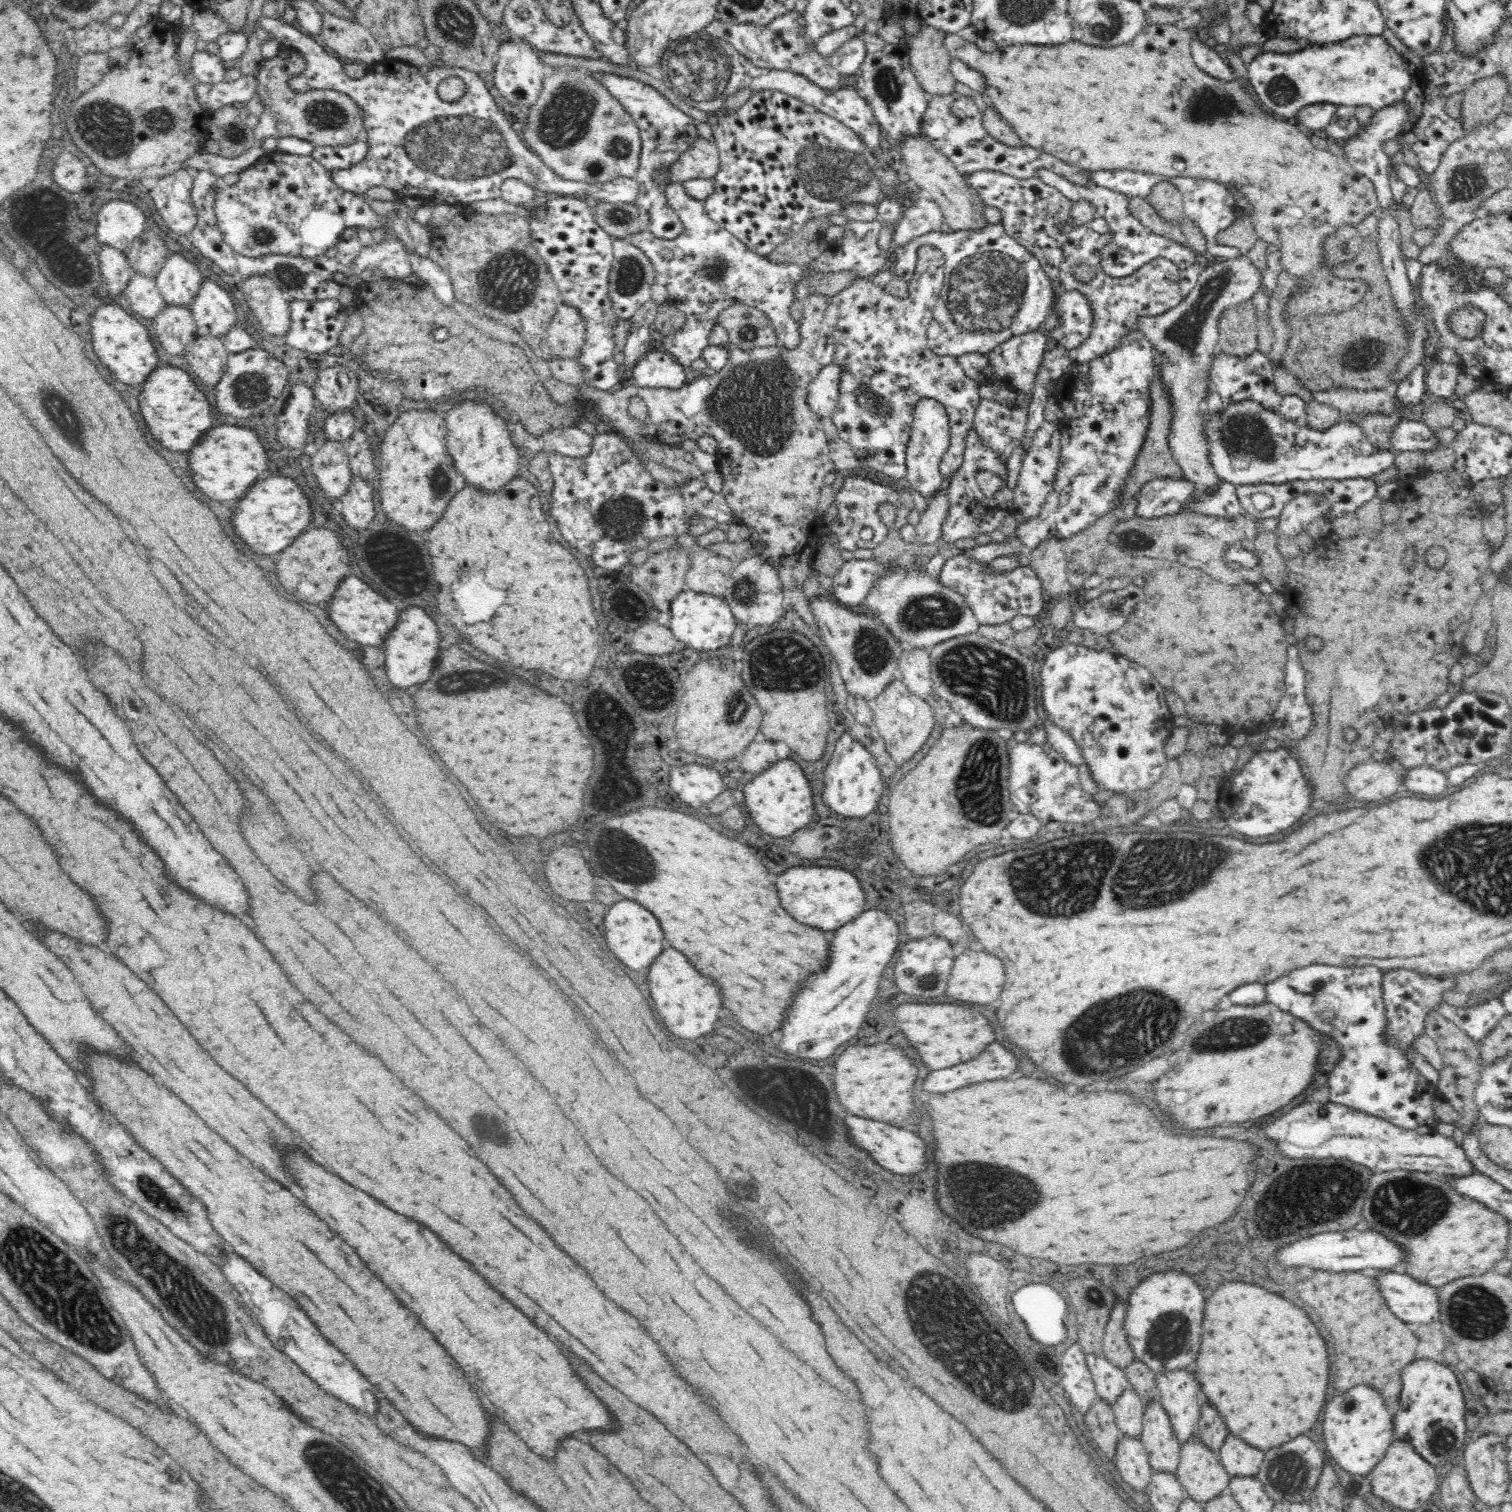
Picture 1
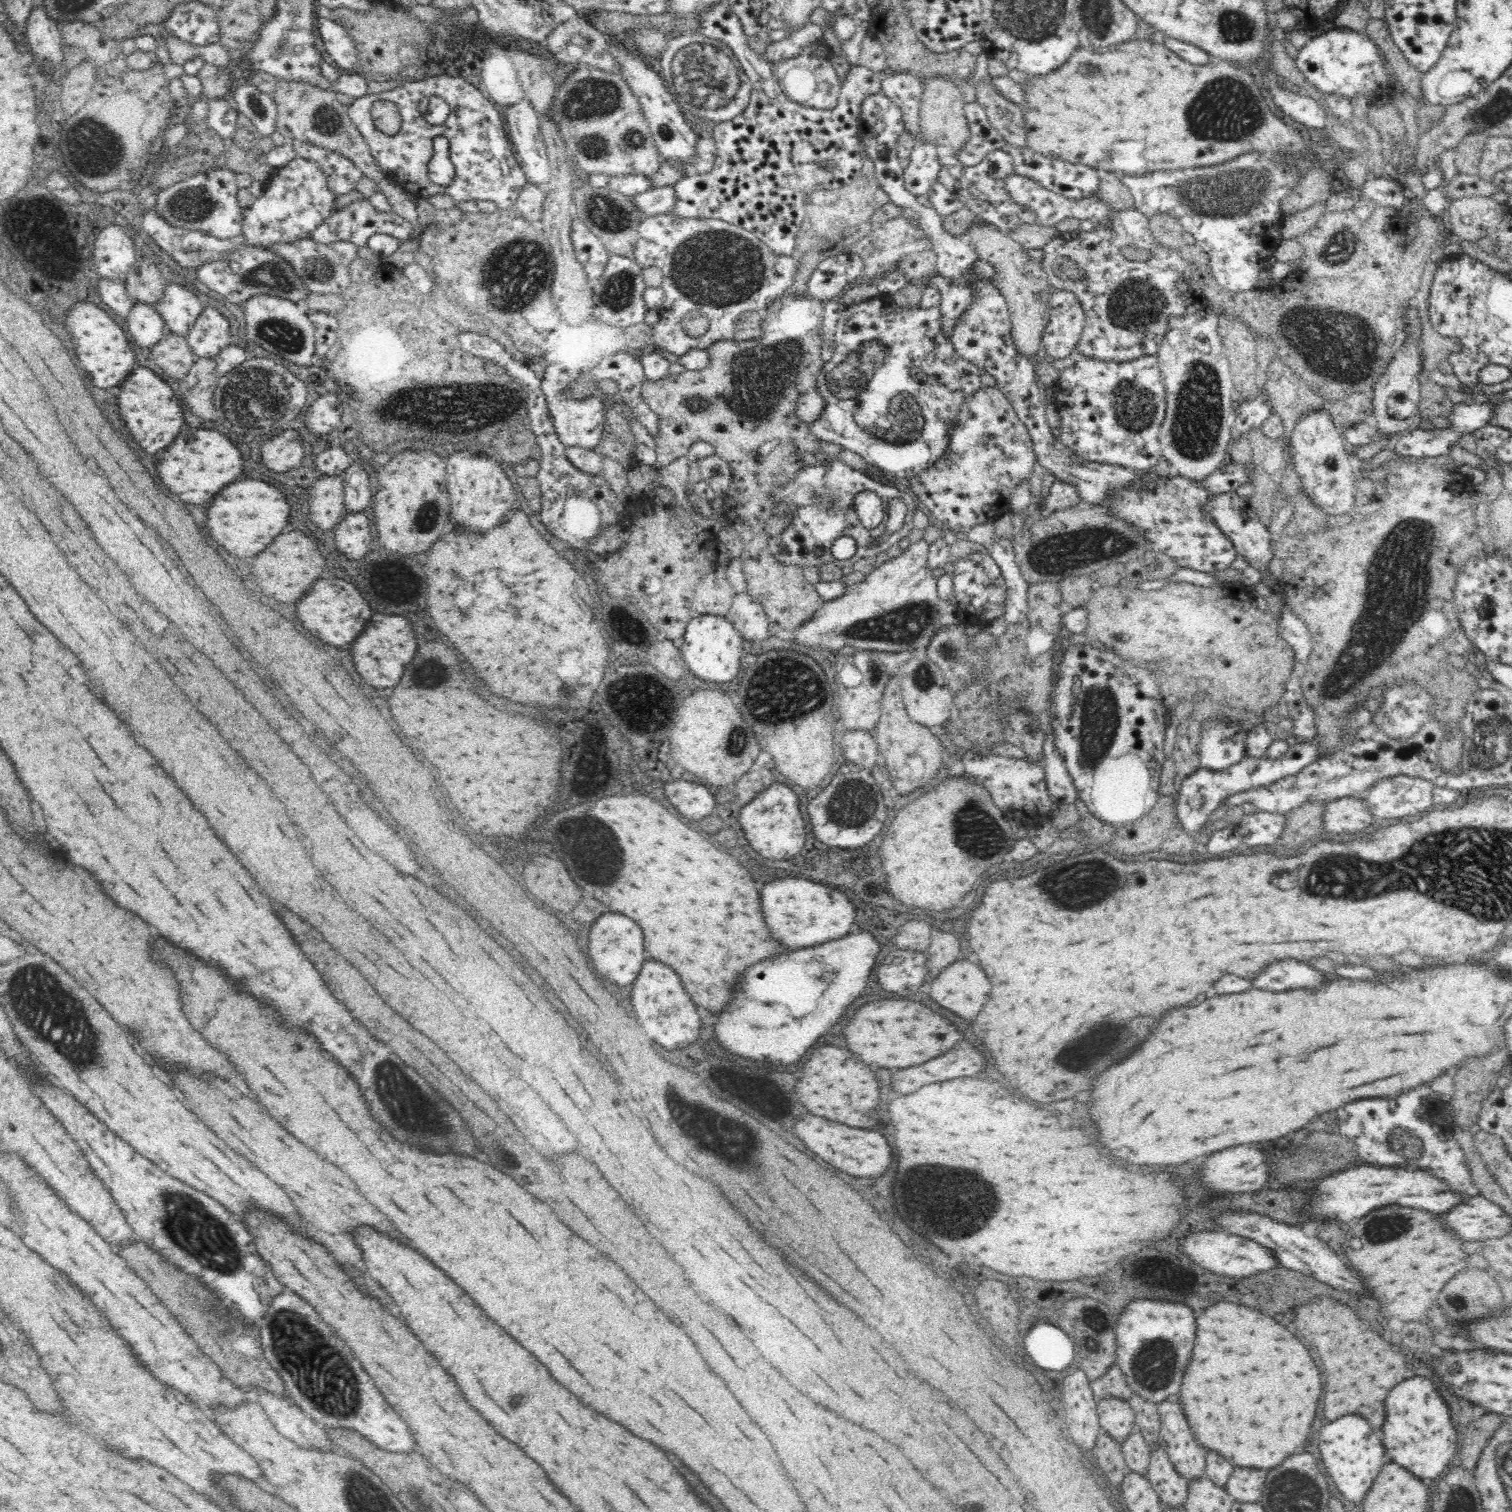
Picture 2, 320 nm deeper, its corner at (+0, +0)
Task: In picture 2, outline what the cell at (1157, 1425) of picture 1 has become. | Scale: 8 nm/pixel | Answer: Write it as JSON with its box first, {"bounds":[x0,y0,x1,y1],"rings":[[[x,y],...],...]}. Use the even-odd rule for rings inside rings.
{"bounds":[1146,1439,1189,1509],"rings":[[[1162,1439],[1160,1440],[1160,1444],[1152,1446],[1149,1471],[1147,1472],[1146,1477],[1148,1481],[1150,1481],[1150,1484],[1152,1484],[1152,1488],[1156,1491],[1158,1498],[1160,1498],[1159,1502],[1161,1506],[1164,1504],[1164,1506],[1168,1506],[1168,1508],[1184,1509],[1188,1496],[1189,1482],[1176,1472],[1176,1469],[1174,1468],[1174,1465],[1172,1465],[1168,1453],[1165,1450],[1165,1443],[1162,1442]]]}

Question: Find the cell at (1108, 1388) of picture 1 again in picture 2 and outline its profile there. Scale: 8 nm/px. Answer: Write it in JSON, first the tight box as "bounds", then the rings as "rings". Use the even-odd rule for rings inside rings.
{"bounds":[1097,1397,1136,1444],"rings":[[[1106,1397],[1097,1402],[1097,1414],[1100,1426],[1122,1444],[1136,1428],[1134,1410],[1129,1401],[1114,1397]]]}

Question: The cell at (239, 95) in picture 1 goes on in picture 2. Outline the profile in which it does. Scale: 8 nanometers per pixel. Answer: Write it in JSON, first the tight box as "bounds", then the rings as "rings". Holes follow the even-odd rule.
{"bounds":[230,78,277,137],"rings":[[[247,78],[235,82],[230,101],[238,113],[251,120],[263,137],[277,132],[277,106],[273,97],[262,93]]]}

